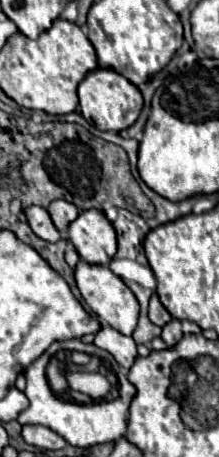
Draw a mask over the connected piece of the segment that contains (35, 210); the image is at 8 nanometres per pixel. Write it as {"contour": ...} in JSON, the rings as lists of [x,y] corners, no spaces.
{"contour":[[[31,205],[31,207],[25,209],[25,215],[27,215],[27,221],[29,221],[29,227],[33,229],[33,233],[37,237],[41,237],[41,239],[45,239],[49,243],[55,243],[55,241],[61,239],[57,227],[53,225],[53,221],[51,221],[51,217],[47,213],[47,209]]]}

